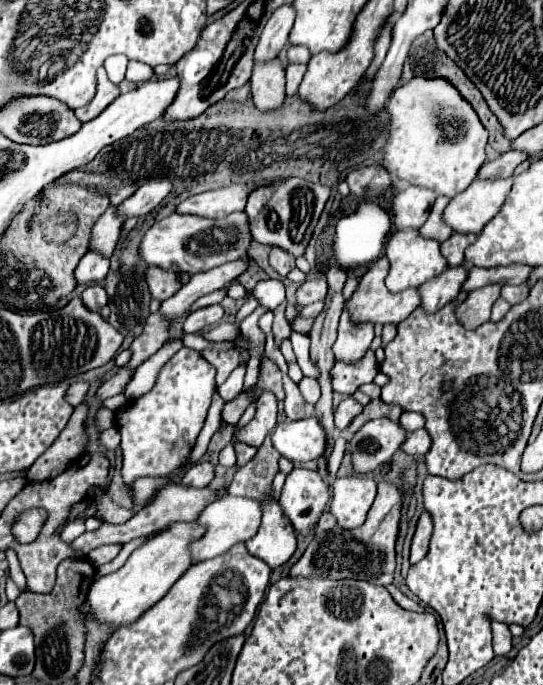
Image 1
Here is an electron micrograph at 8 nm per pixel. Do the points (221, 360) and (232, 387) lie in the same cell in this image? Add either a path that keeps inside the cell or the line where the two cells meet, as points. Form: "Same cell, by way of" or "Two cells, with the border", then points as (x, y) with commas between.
Two cells, with the border (218, 386), (221, 386), (229, 378), (229, 375), (239, 365), (242, 365), (243, 363), (246, 364)

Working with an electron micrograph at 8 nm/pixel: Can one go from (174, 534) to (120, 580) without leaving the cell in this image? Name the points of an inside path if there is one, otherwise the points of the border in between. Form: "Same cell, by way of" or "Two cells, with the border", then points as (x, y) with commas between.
Same cell, by way of (144, 555)

